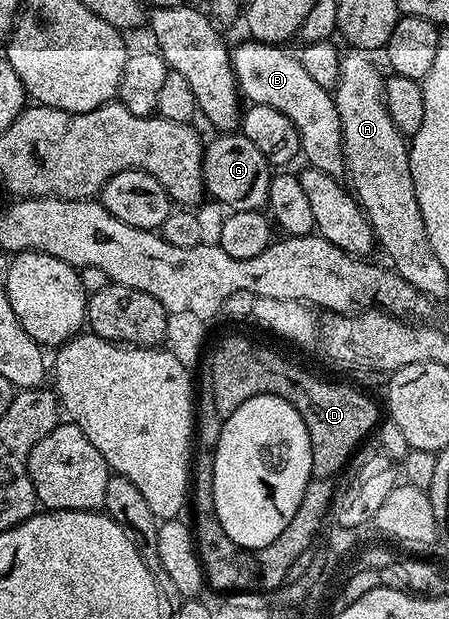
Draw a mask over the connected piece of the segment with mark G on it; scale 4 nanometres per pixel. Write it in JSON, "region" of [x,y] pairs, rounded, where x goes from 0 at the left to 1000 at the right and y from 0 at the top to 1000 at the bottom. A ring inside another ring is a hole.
{"region":[[[488,215],[477,221],[481,225],[459,233],[452,247],[452,300],[459,313],[514,341],[579,339],[597,326],[595,313],[608,284],[604,265],[590,254],[581,254],[581,241],[572,241],[572,234],[563,234],[563,228],[555,228],[555,221],[537,215]]]}

